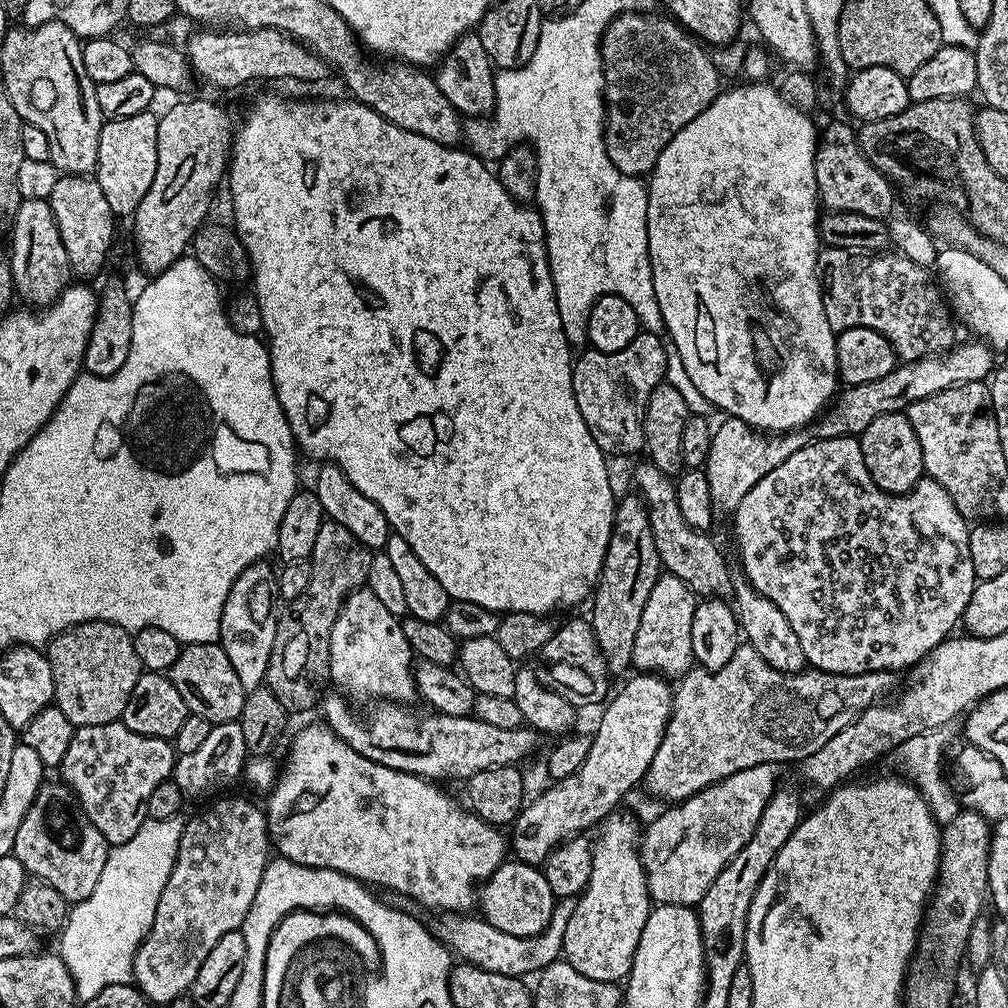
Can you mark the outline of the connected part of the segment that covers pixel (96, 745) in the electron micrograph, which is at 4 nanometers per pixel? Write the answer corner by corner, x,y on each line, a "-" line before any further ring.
120,720
102,726
76,728
58,769
63,783
71,788
80,808
98,826
109,845
130,842
148,815
146,798
158,782
173,775
177,755
173,745
162,738
134,734

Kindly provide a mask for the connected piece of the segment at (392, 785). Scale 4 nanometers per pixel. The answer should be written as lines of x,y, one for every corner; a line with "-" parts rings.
317,722
293,738
288,761
282,764
275,784
267,793
271,847
295,864
329,868
365,885
401,892
424,908
437,908
437,913
467,913
471,909
468,907
477,903
478,882
487,880
504,863
506,836
499,827
480,820
467,807
459,808
440,788
443,787
439,783
423,776
374,763
355,752
331,728

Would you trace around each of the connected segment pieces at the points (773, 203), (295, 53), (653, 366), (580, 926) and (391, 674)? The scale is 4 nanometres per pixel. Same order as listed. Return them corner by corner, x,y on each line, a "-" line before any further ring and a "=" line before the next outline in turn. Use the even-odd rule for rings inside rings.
740,82
737,88
725,87
714,98
714,102
710,102
710,106
706,106
702,114
698,114
698,118
686,122
686,126
682,126
682,130
678,130
678,134
674,134
674,138
666,142
662,154
658,154
658,162
646,180
648,253
654,278
654,298
658,298
658,310
662,310
664,332
667,339
678,348
691,381
716,410
724,411
731,419
746,422
765,434
783,434
811,425
837,395
837,333
832,331
826,318
822,281
818,275
822,251
818,223
822,205
816,194
818,127
808,117
811,115
805,109
790,103
783,91
770,83
=
254,28
251,30
202,30
206,32
200,32
200,30
193,31
192,37
189,38
186,45
186,55
188,57
188,63
191,71
196,72
205,80
208,84
213,84
216,88
240,88
243,84
248,84
251,80
320,80
324,75
330,72
330,69
324,60
318,55
310,51
304,44
299,44
295,38
286,35
284,32
279,32
273,28
=
640,331
626,346
617,352
584,350
575,357
572,365
572,389
578,410
598,446
616,456
628,456
644,447
644,408
652,391
665,379
665,341
655,332
=
624,811
612,812
599,825
600,837
595,837
592,846
590,882
576,900
576,909
566,925
563,959
578,974
594,978
594,982
627,981
638,950
638,938
642,938
642,926
646,926
646,918
654,907
638,847
642,828
=
368,587
357,588
344,599
334,626
330,630
328,674
349,697
377,696
380,702
412,702
416,700
414,653
402,634
400,620

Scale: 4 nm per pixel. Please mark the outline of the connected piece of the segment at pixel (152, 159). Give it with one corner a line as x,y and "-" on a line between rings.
155,111
101,123
94,179
102,188
113,217
128,218
135,213
138,202
142,202
146,190
150,190
150,182
154,182
154,170
158,170
158,116

